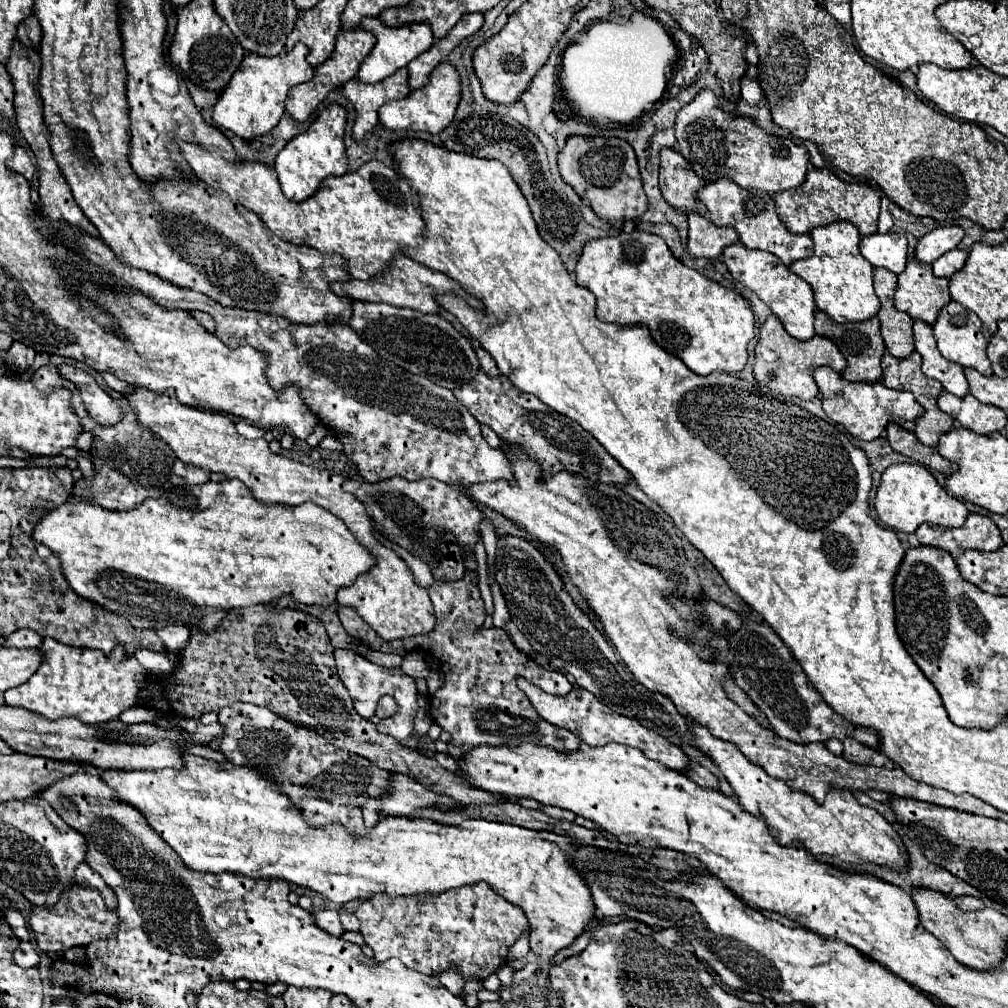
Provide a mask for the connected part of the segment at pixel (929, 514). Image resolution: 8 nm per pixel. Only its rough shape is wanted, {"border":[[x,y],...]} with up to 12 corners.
{"border":[[921,464],[881,476],[875,510],[887,528],[959,528],[969,510]]}

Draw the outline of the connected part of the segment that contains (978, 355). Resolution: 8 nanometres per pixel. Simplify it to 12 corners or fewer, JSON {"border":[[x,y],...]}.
{"border":[[949,302],[935,320],[939,352],[993,374],[975,312]]}

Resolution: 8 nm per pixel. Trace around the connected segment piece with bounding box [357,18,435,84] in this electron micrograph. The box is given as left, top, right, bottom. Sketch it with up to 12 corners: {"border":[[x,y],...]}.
{"border":[[361,26],[377,38],[357,78],[381,82],[435,42],[431,26]]}

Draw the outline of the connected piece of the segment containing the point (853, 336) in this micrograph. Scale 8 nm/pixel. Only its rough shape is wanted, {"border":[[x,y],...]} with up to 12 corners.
{"border":[[815,312],[815,334],[833,340],[851,382],[881,380],[877,318],[837,324]]}

